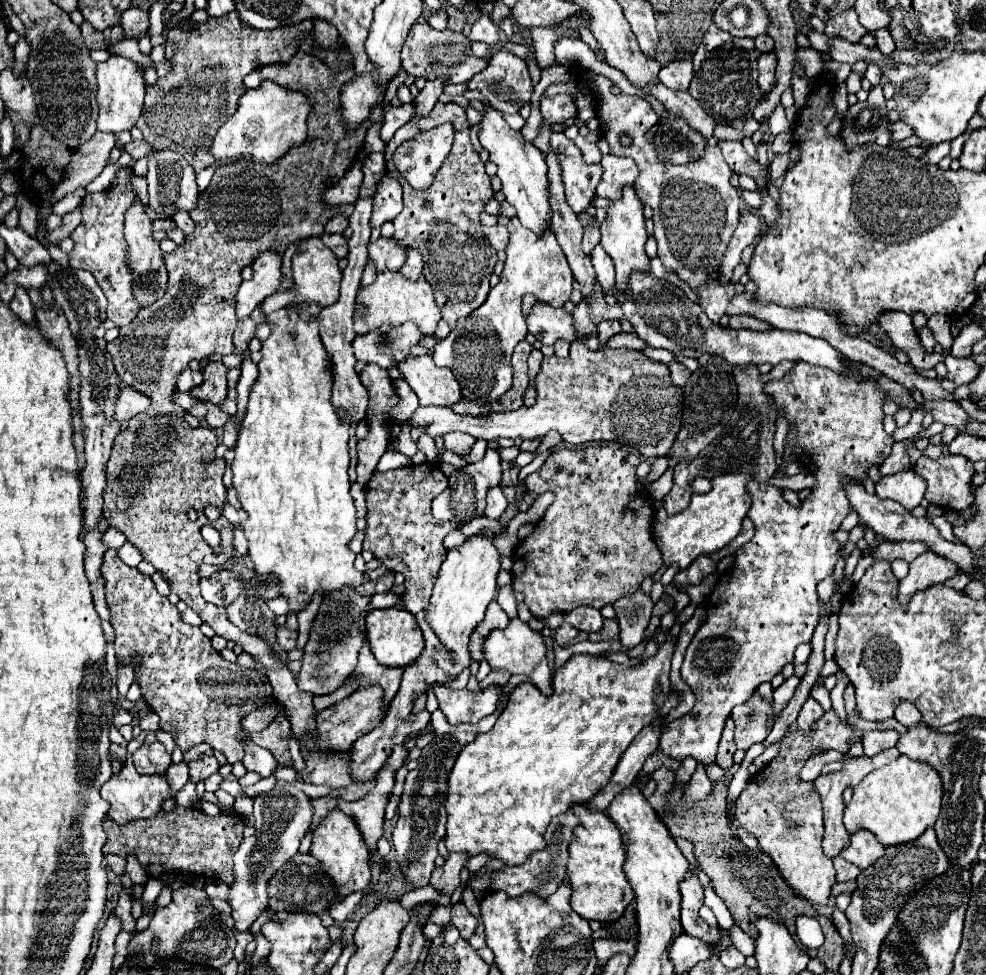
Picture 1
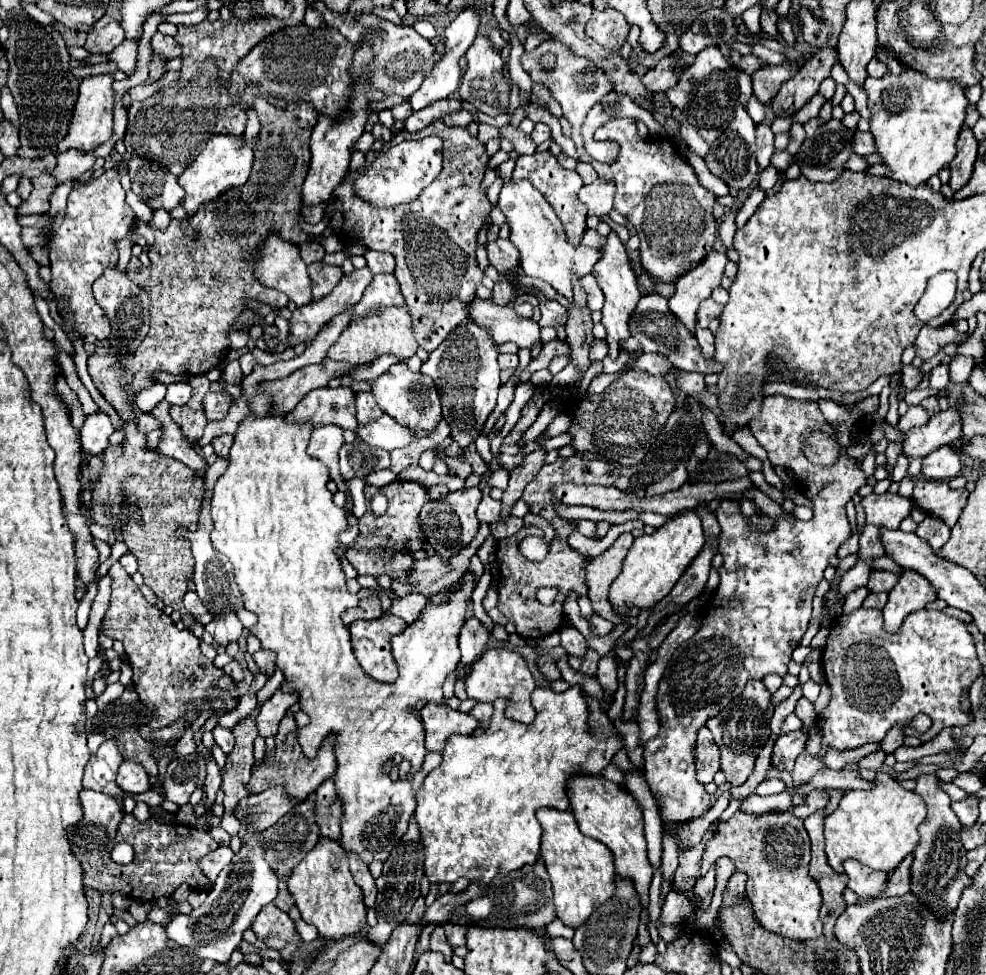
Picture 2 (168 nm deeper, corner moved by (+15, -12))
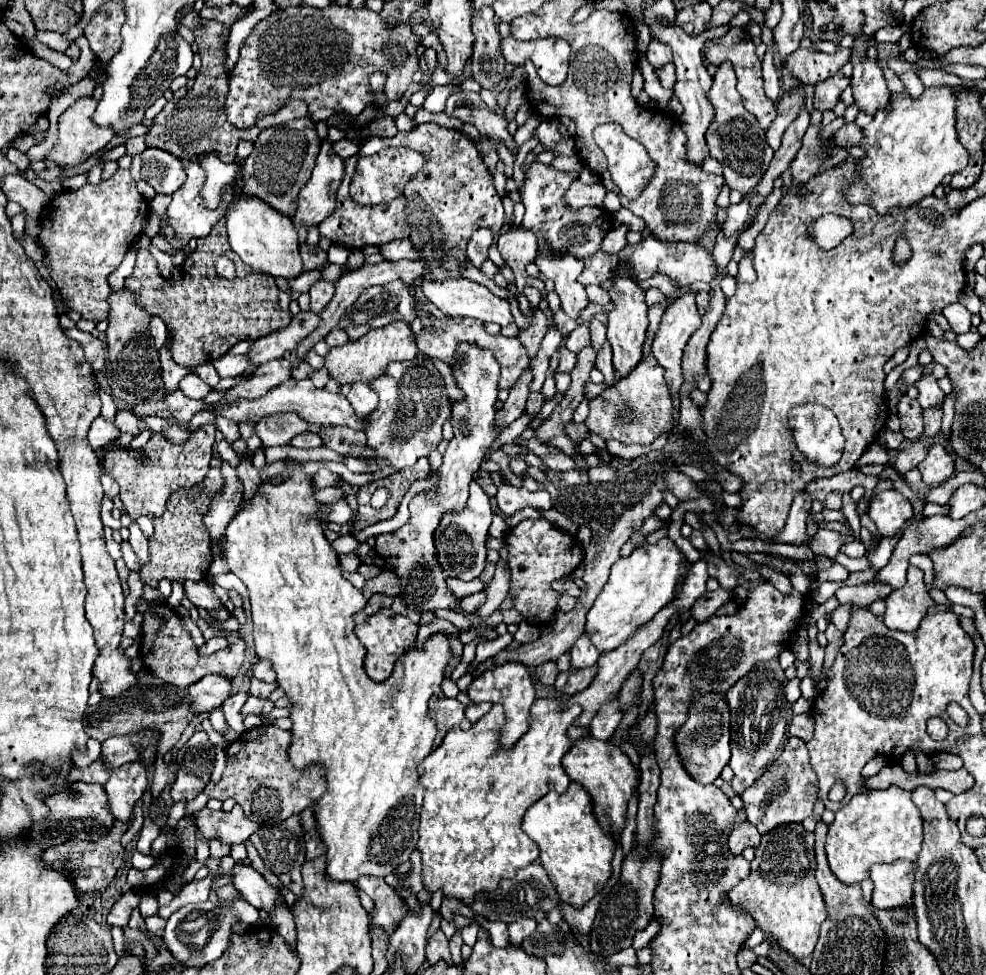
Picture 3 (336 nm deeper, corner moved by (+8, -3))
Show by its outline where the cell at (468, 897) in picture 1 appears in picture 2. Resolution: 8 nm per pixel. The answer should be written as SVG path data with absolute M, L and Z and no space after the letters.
M446 922L446 924L444 924L444 930L446 930L448 942L450 942L450 946L452 946L452 948L466 944L466 926L462 926L462 924L452 924L452 922Z

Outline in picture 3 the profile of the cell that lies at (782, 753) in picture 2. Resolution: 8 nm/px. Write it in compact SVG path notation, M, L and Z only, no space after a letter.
M791 737L781 757L765 771L765 775L761 775L755 787L743 791L741 799L747 811L747 819L757 827L761 835L765 835L781 825L801 823L803 819L807 819L813 813L817 793L819 793L817 775L809 765L809 753L805 741L799 737Z

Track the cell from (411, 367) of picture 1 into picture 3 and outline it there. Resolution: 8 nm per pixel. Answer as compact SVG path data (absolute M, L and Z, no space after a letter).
M421 359L397 361L387 367L387 375L373 379L371 387L377 391L379 403L367 417L367 447L375 451L375 457L365 459L365 473L377 473L383 467L403 471L413 467L419 457L429 457L429 453L443 441L441 427L451 411L445 381L437 367L431 361Z

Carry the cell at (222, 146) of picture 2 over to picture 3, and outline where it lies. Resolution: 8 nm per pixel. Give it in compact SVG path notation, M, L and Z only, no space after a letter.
M189 163L185 167L185 171L187 171L187 181L173 193L173 201L169 203L167 213L165 213L165 223L175 231L175 237L171 241L167 241L167 237L165 237L165 233L161 229L151 239L153 247L157 247L159 251L163 251L163 253L167 253L171 257L175 253L179 253L183 247L187 247L193 237L207 237L209 231L211 231L211 227L223 217L223 203L221 203L219 211L211 211L211 209L203 207L203 203L199 199L199 187L203 187L203 167L199 167L199 163Z

